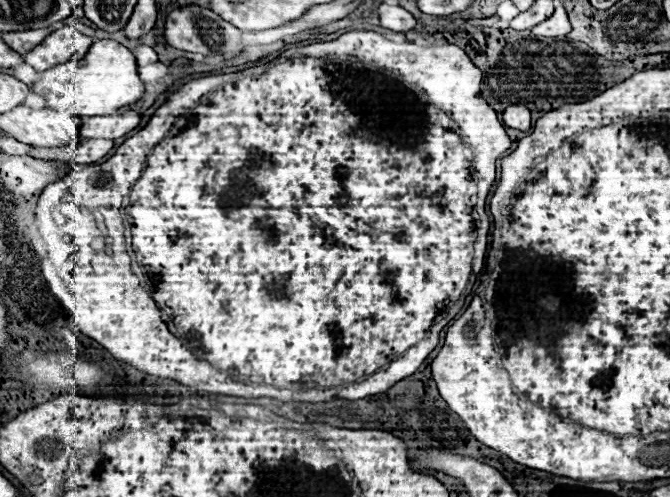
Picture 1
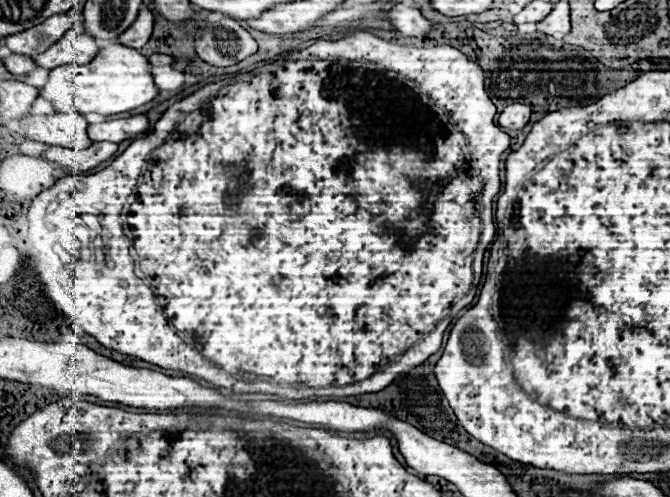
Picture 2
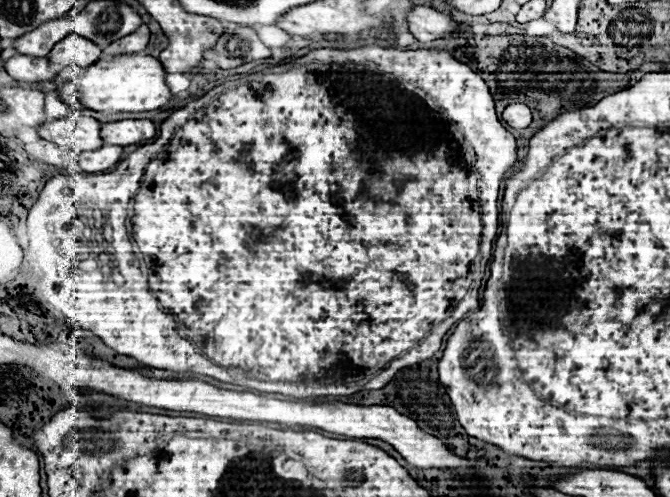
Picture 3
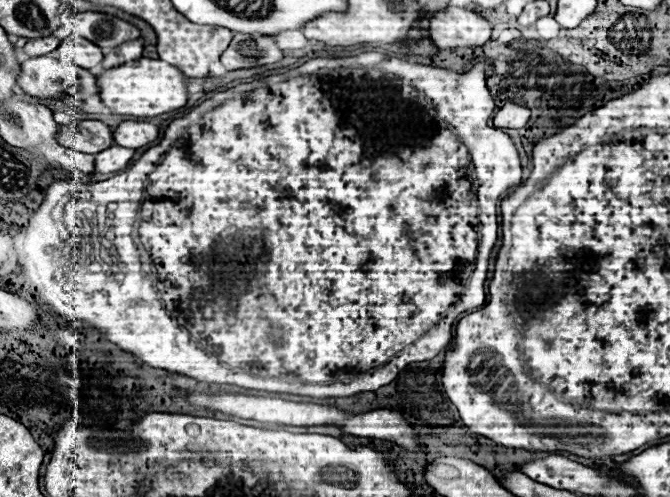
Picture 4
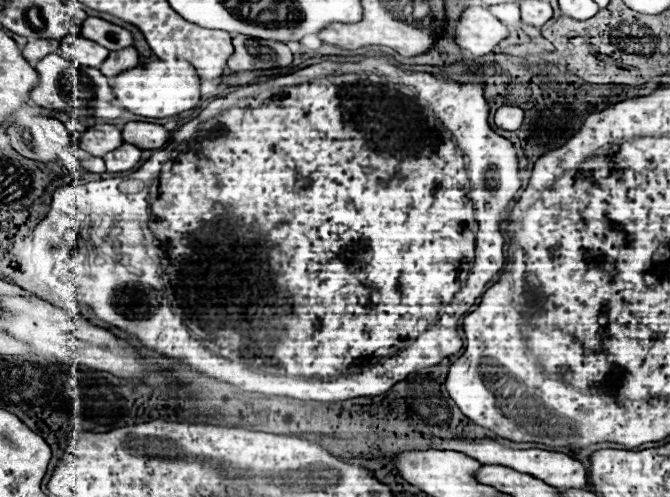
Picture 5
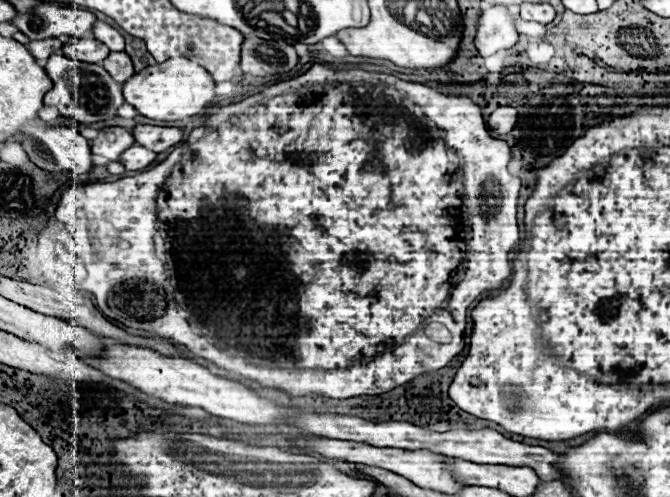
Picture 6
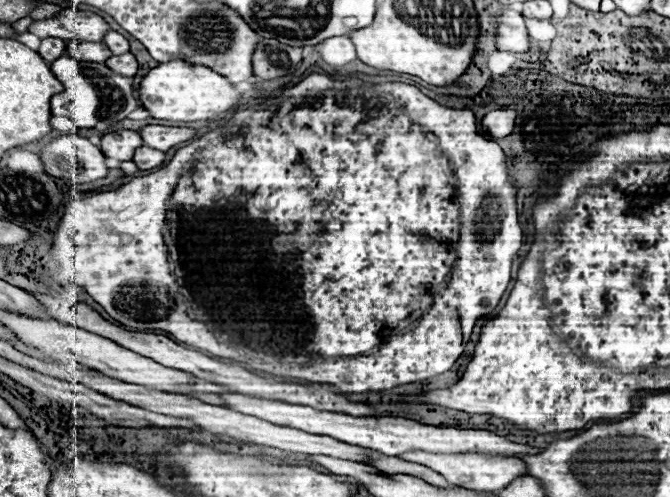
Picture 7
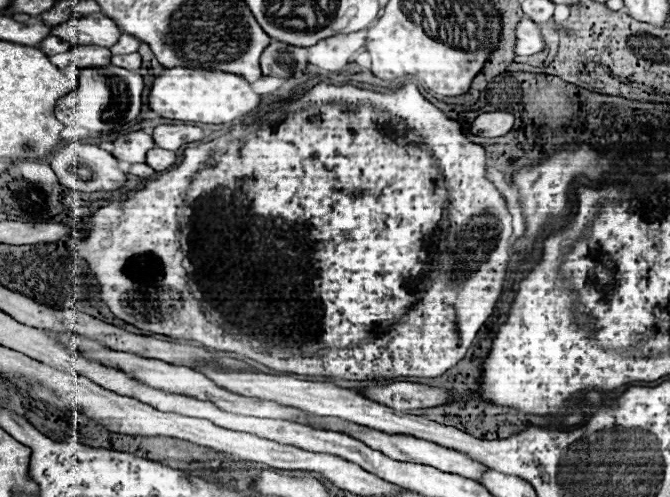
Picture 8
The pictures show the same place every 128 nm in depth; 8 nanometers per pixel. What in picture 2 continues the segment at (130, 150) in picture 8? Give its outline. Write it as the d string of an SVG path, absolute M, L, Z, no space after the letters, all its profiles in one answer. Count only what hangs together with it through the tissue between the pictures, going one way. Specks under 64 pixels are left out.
M54 114L54 116L26 116L20 120L26 136L50 146L62 146L70 150L84 150L92 146L88 138L88 120L78 114Z

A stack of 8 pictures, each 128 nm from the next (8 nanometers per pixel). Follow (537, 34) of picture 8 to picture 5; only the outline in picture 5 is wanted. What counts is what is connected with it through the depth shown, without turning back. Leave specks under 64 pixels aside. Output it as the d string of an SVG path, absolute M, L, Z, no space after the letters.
M472 6L456 24L456 42L474 56L486 56L508 38L508 28L482 6Z

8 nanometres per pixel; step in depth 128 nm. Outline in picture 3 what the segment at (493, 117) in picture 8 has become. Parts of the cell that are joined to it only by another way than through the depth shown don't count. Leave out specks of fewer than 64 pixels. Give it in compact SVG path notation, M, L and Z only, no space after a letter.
M518 102L516 104L510 104L502 112L502 120L508 126L512 126L512 128L526 128L530 124L530 120L532 120L530 108L526 104L518 104Z

